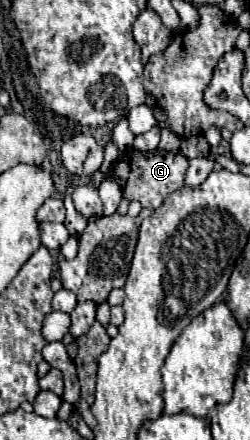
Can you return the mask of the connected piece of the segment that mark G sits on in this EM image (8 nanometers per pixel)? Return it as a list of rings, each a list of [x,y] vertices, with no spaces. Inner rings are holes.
[[[162,149],[148,153],[130,151],[126,159],[118,161],[112,167],[110,175],[118,181],[124,197],[128,197],[130,201],[138,199],[146,209],[158,209],[170,193],[178,191],[184,185],[186,169],[188,169],[188,159],[180,151],[162,151]]]

